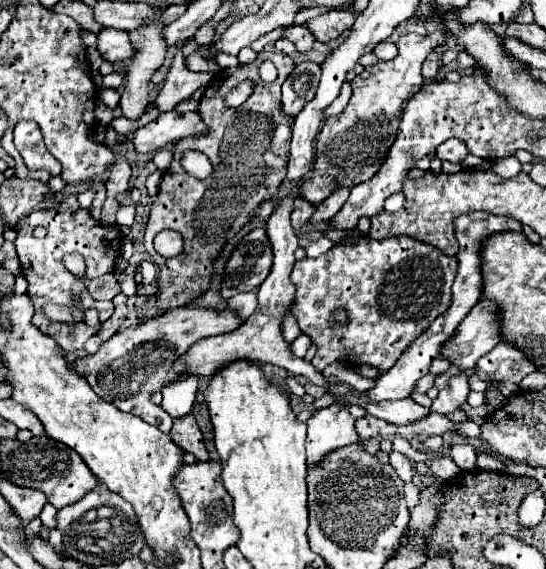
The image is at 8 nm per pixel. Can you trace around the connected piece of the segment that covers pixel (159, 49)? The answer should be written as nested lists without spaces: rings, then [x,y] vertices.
[[[147,22],[145,26],[137,28],[137,32],[131,32],[137,54],[129,64],[127,82],[119,106],[123,116],[133,122],[147,112],[147,104],[149,104],[147,86],[151,74],[155,74],[165,60],[167,46],[161,38],[161,28],[163,28],[161,22]]]

